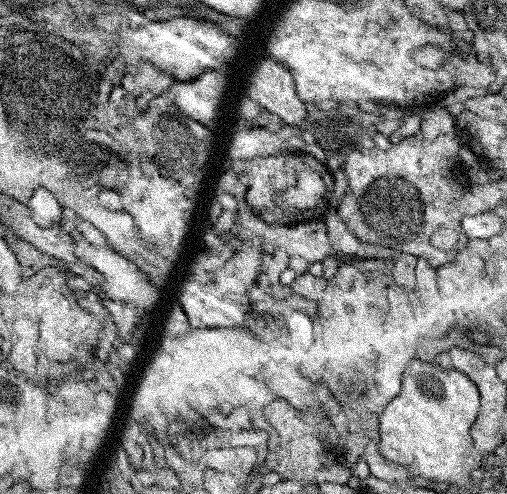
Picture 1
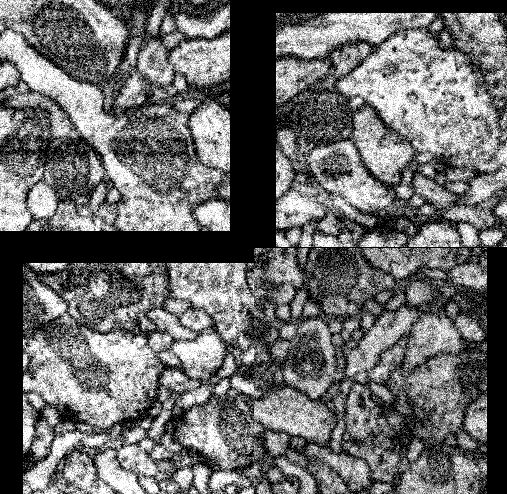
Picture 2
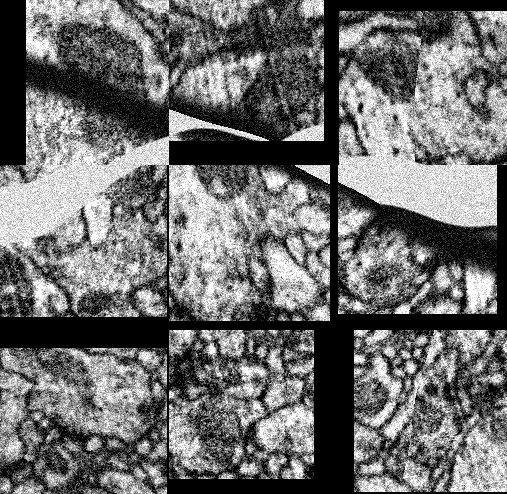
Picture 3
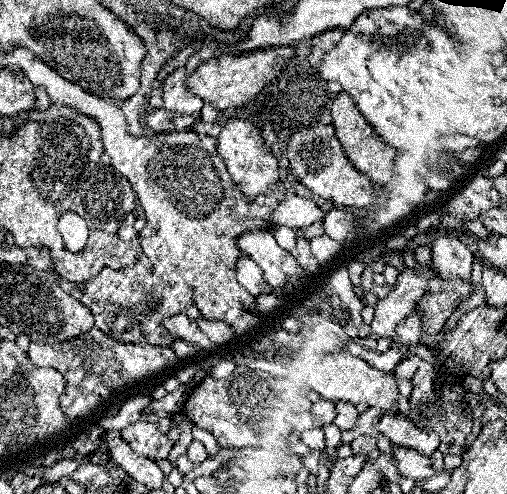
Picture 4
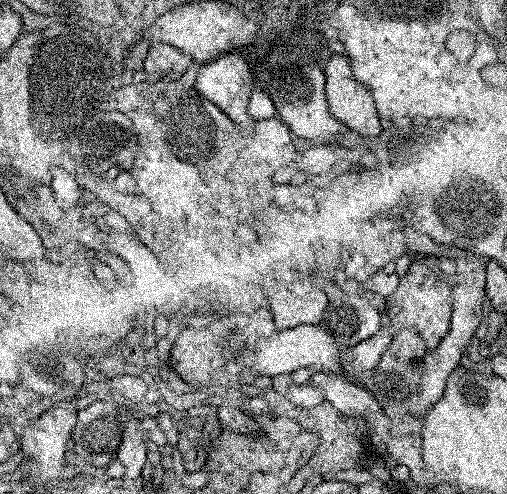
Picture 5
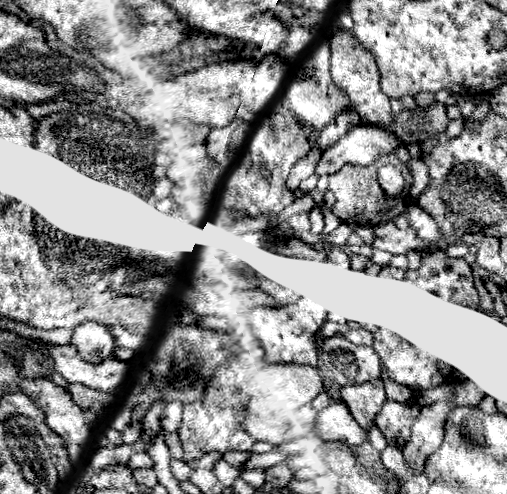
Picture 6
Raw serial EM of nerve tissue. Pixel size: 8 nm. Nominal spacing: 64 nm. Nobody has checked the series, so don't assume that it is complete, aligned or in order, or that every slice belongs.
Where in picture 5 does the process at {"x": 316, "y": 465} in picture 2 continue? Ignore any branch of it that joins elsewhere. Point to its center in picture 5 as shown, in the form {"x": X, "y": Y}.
{"x": 408, "y": 452}

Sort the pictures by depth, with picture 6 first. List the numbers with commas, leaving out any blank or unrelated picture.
6, 1, 5, 3, 4, 2

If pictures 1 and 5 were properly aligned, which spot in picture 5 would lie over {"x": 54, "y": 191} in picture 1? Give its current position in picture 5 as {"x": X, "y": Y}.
{"x": 74, "y": 173}

